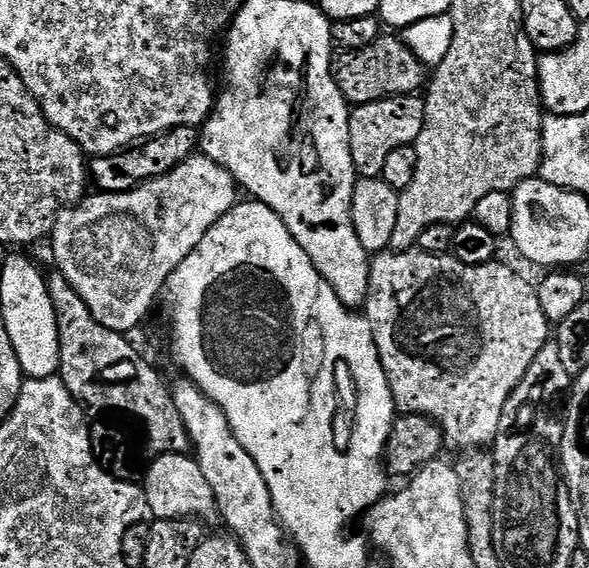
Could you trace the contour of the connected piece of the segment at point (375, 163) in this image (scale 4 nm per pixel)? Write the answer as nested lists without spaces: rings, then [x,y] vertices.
[[[422,96],[385,98],[353,107],[350,116],[350,151],[355,171],[363,178],[381,178],[388,156],[401,146],[417,142],[426,123],[426,100]]]

